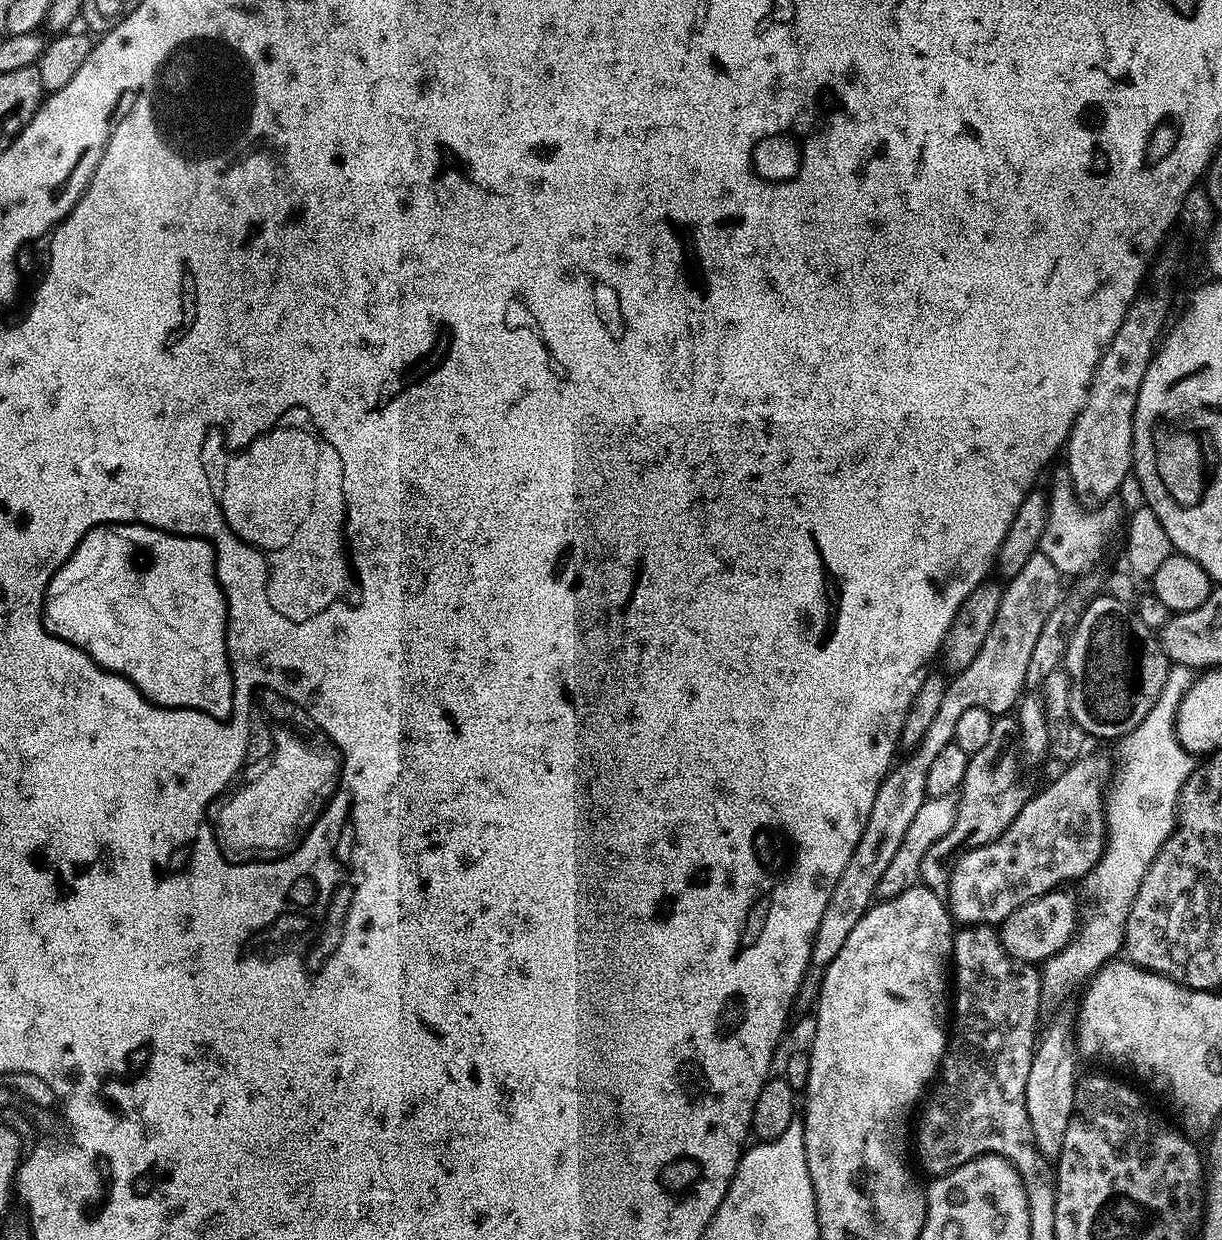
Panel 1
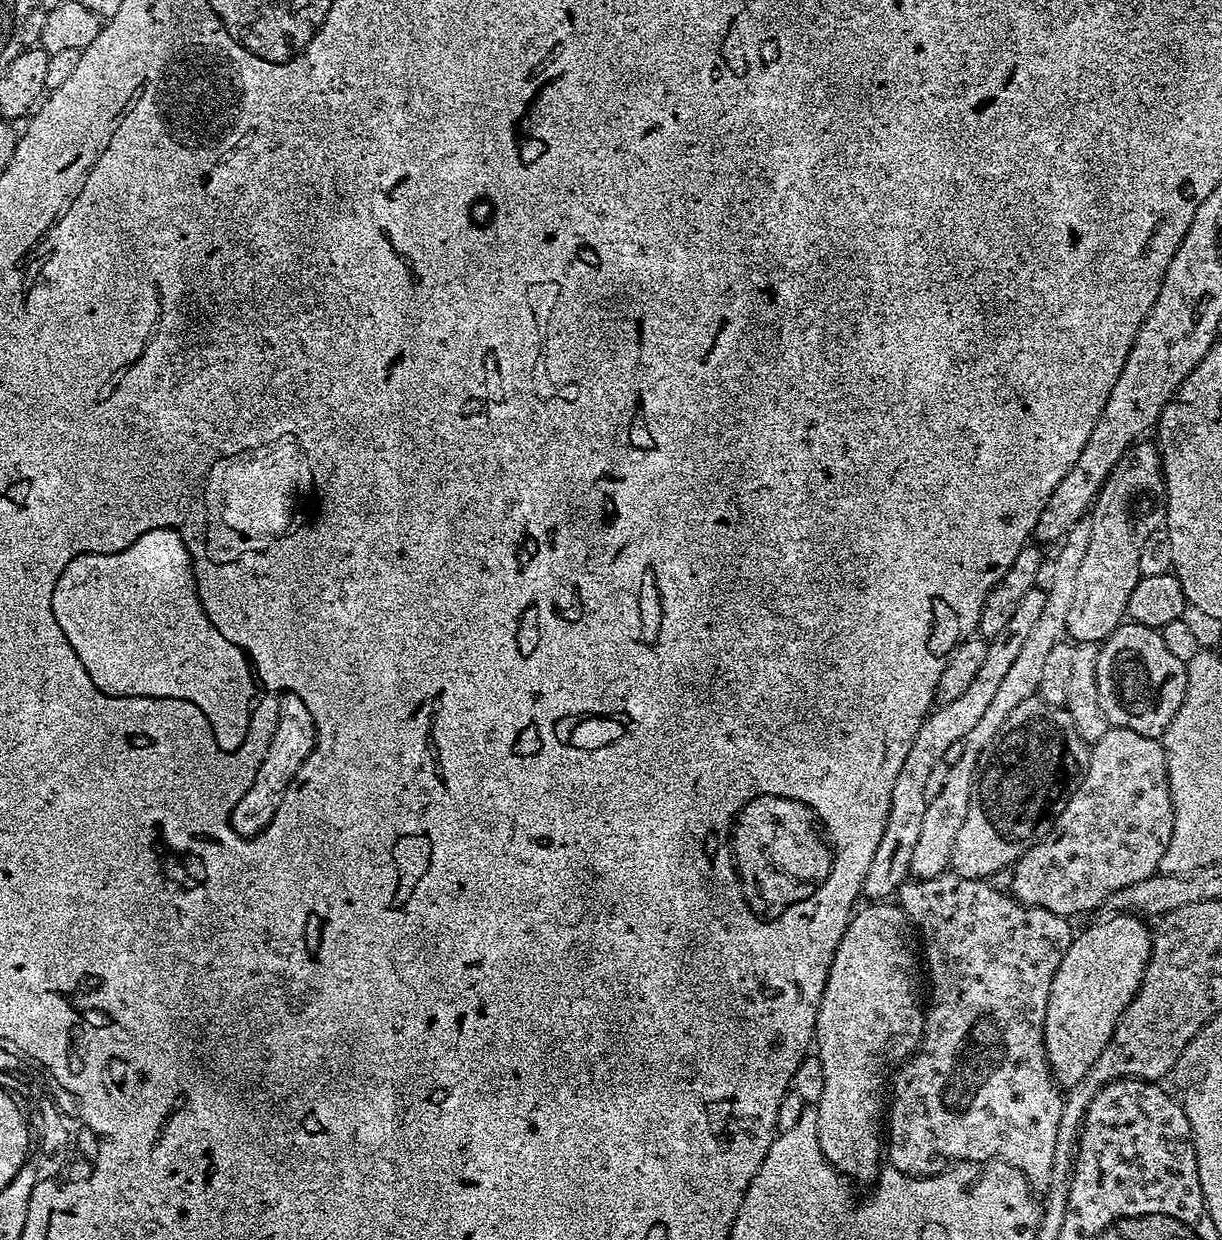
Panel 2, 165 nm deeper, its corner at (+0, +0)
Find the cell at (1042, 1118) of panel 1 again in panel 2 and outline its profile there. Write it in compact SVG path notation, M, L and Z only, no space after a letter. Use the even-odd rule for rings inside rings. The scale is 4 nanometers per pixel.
M1112 916L1067 941L1060 963L1056 965L1056 973L1052 976L1044 1019L1044 1059L1053 1081L1061 1089L1074 1089L1088 1079L1099 1056L1106 1050L1120 1016L1140 989L1151 953L1152 932L1136 916Z

